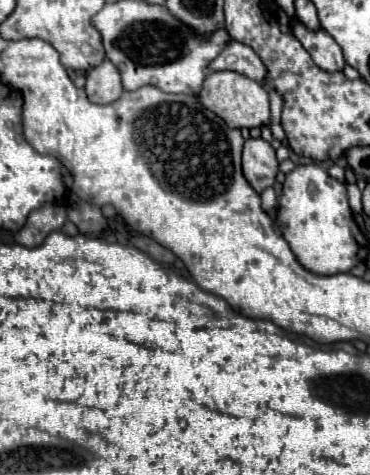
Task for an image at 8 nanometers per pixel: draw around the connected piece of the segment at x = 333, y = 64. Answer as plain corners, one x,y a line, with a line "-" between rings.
295,23
293,27
293,35
301,41
301,45
309,51
311,59
317,63
317,67
321,67
323,71
343,71
345,57
341,47
335,43
335,39
325,33
323,29
319,31
309,31
305,25

